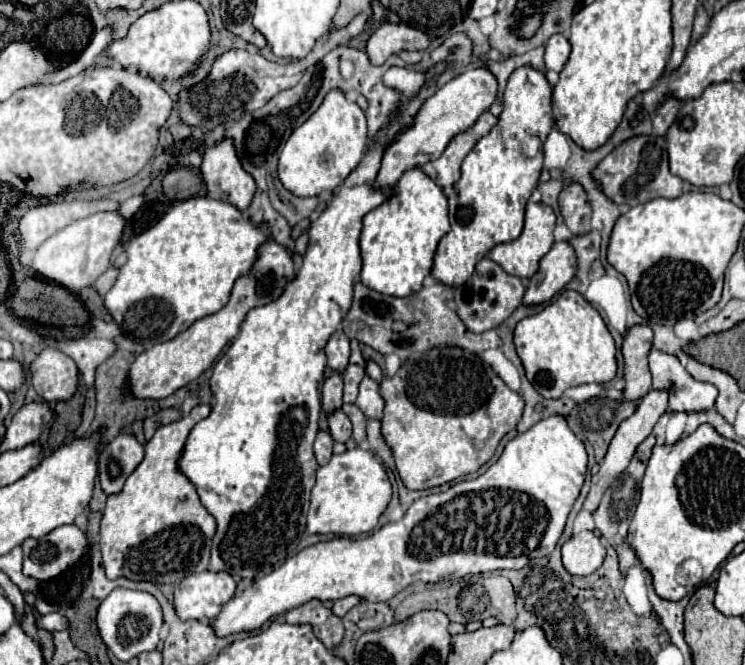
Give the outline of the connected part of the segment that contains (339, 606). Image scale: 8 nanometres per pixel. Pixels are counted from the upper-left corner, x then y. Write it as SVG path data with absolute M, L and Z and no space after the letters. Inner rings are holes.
M343 597L341 601L335 601L335 605L333 605L333 613L339 615L339 617L343 617L343 615L345 615L351 607L355 607L359 601L361 601L359 597Z

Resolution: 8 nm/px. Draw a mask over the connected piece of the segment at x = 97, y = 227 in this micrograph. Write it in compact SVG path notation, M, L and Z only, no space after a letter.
M119 211L113 213L93 213L89 217L77 219L65 229L51 235L35 253L33 265L29 267L29 275L37 275L47 281L55 281L67 287L71 293L93 285L95 279L107 271L111 253L115 245L121 241L121 233L125 227L125 219Z

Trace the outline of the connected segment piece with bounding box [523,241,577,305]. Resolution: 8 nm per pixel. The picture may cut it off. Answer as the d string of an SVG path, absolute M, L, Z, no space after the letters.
M557 241L541 259L539 271L531 277L523 303L543 303L563 289L577 273L577 255L569 241Z

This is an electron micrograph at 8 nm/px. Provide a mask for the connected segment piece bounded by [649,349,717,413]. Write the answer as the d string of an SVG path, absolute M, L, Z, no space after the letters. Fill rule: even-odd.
M651 349L649 369L653 375L653 389L665 389L669 393L669 413L707 411L713 407L717 387L711 383L695 381L677 357Z

